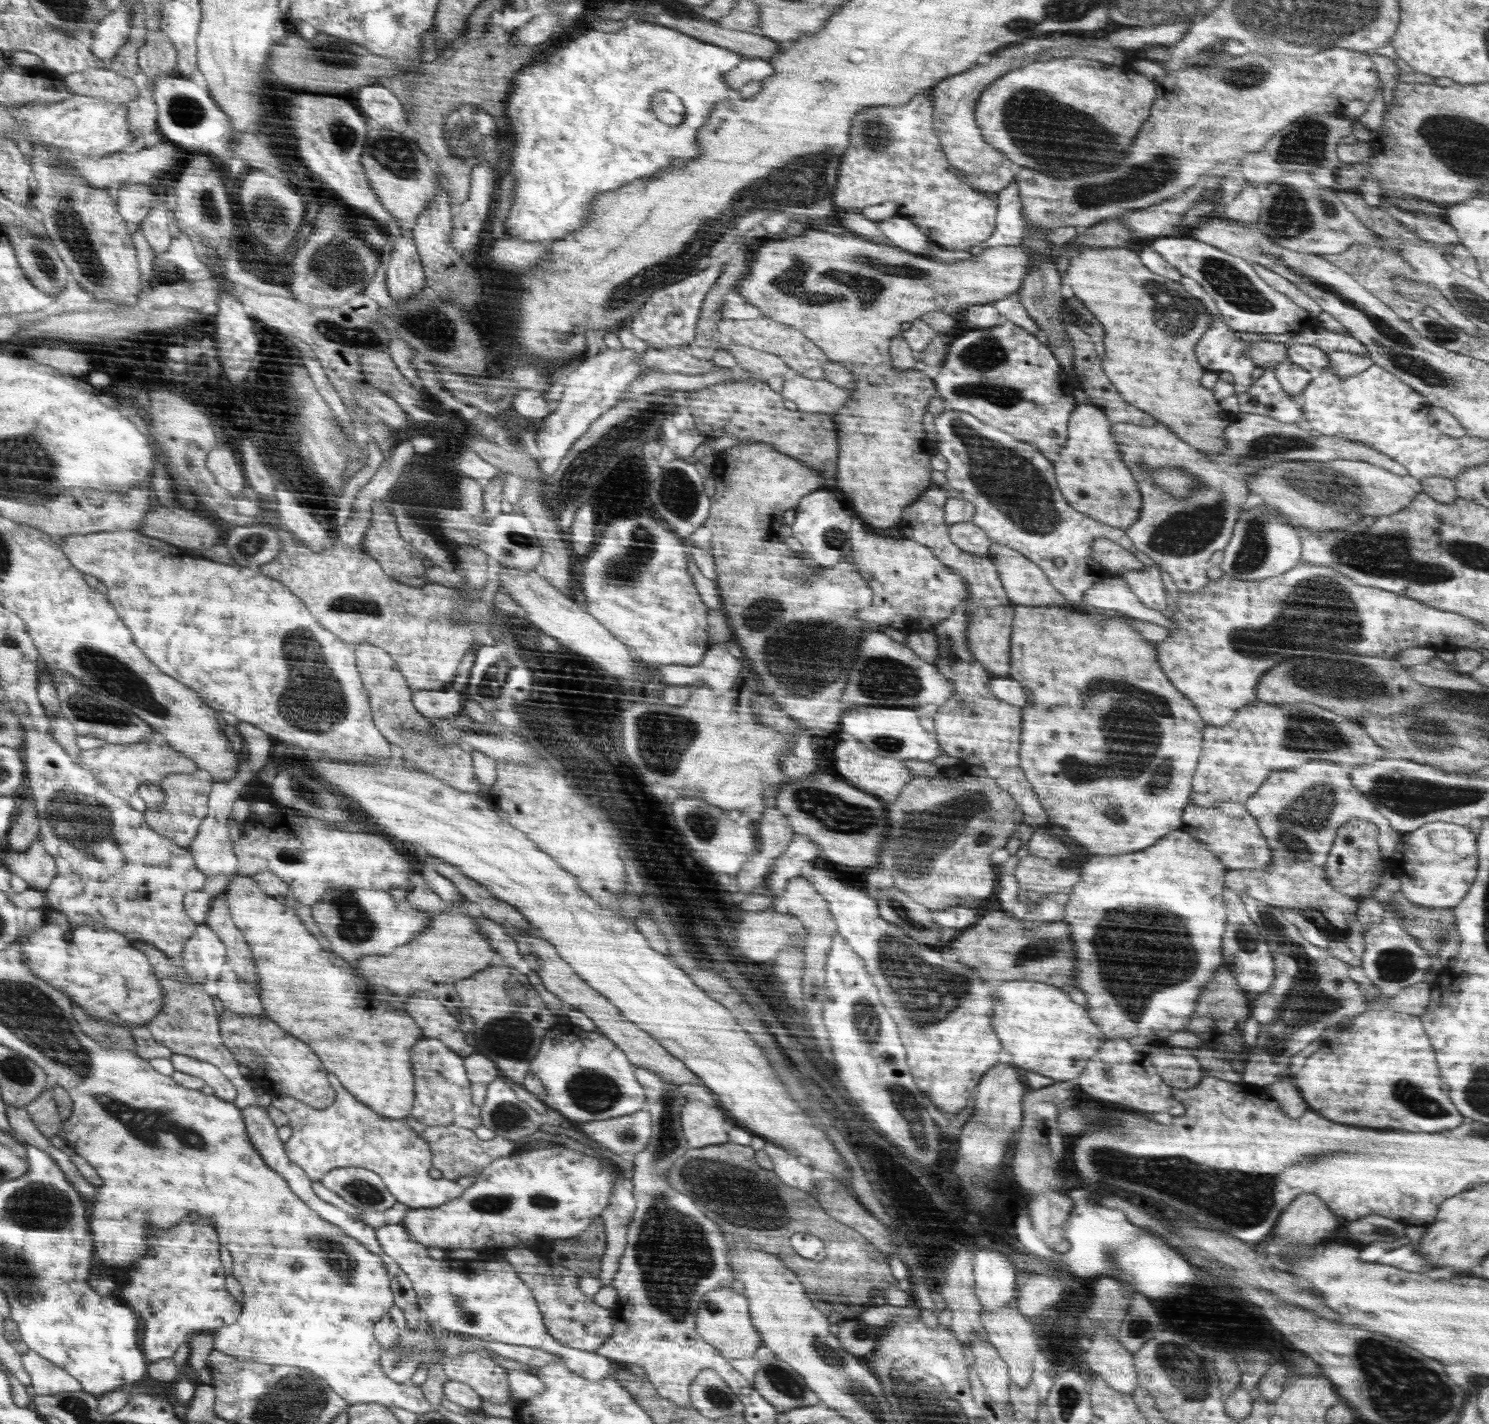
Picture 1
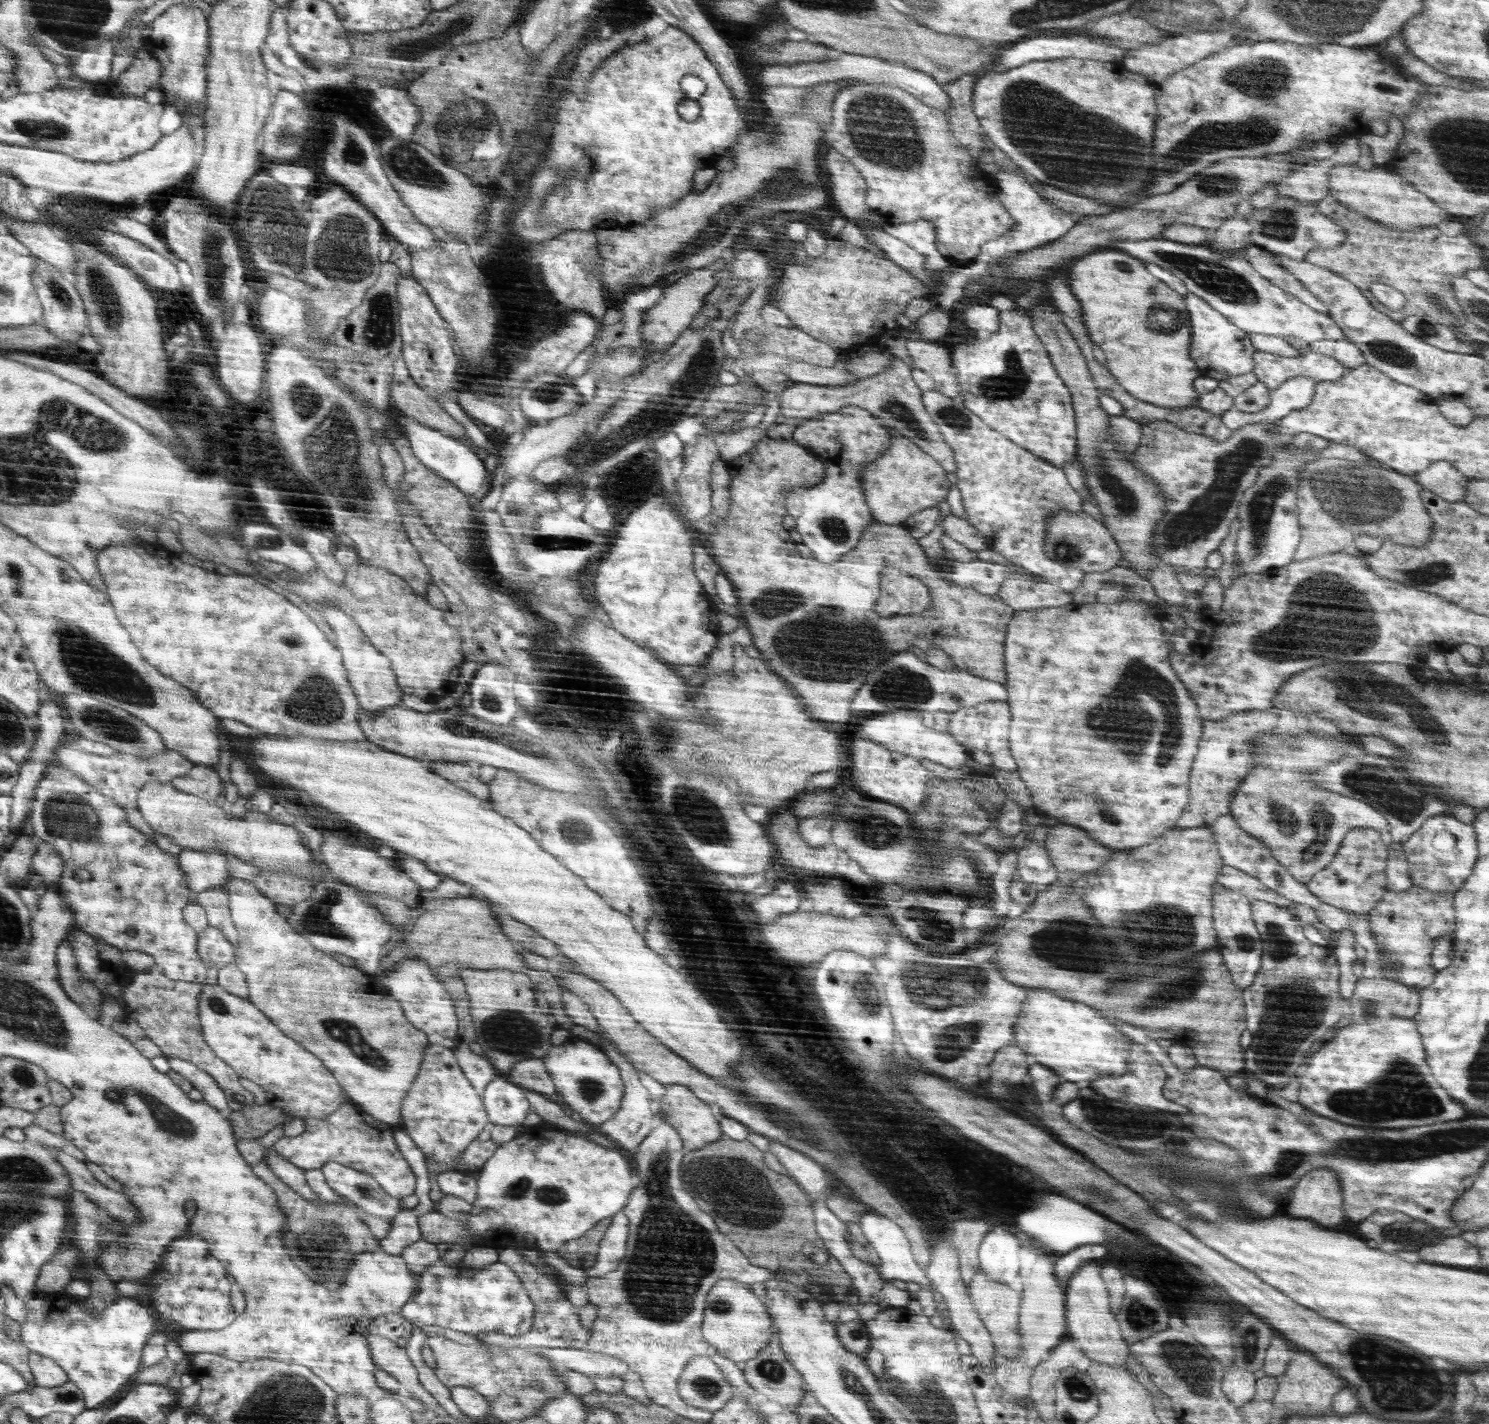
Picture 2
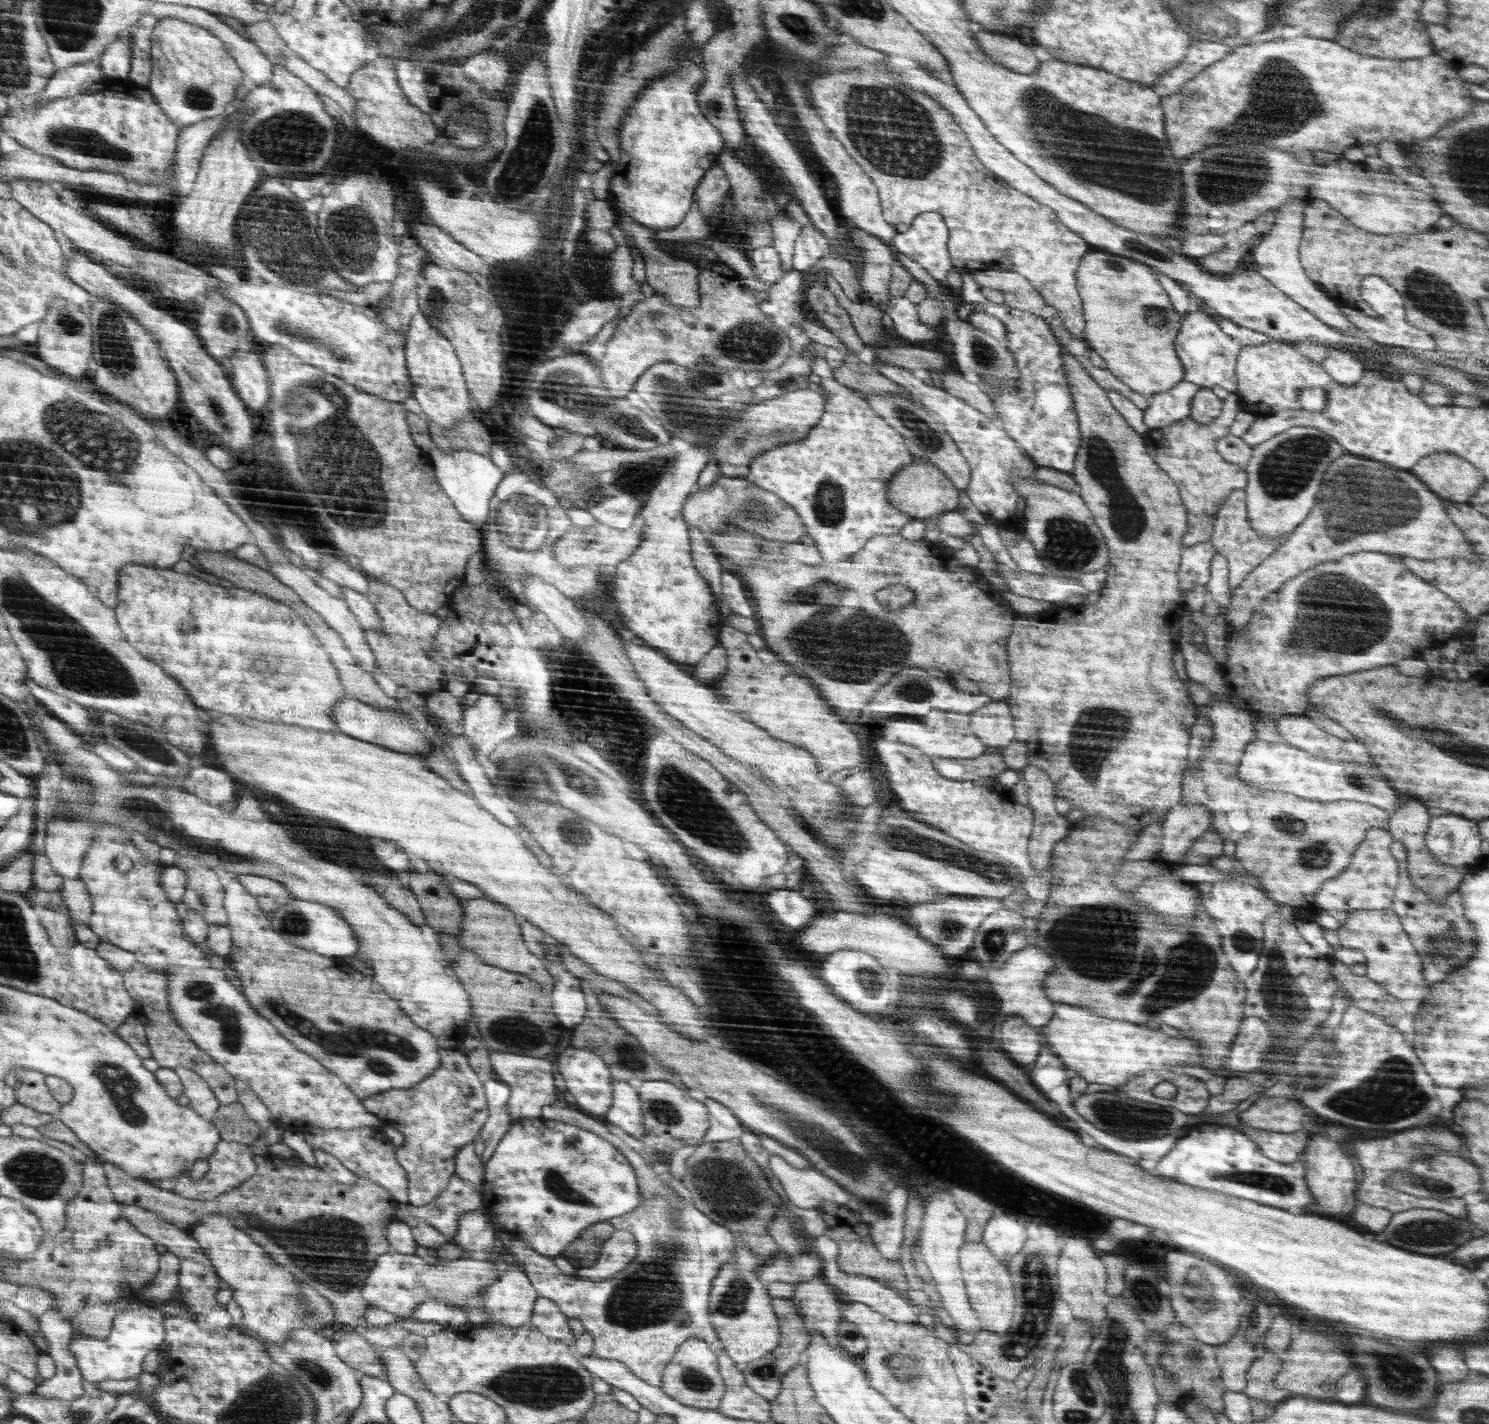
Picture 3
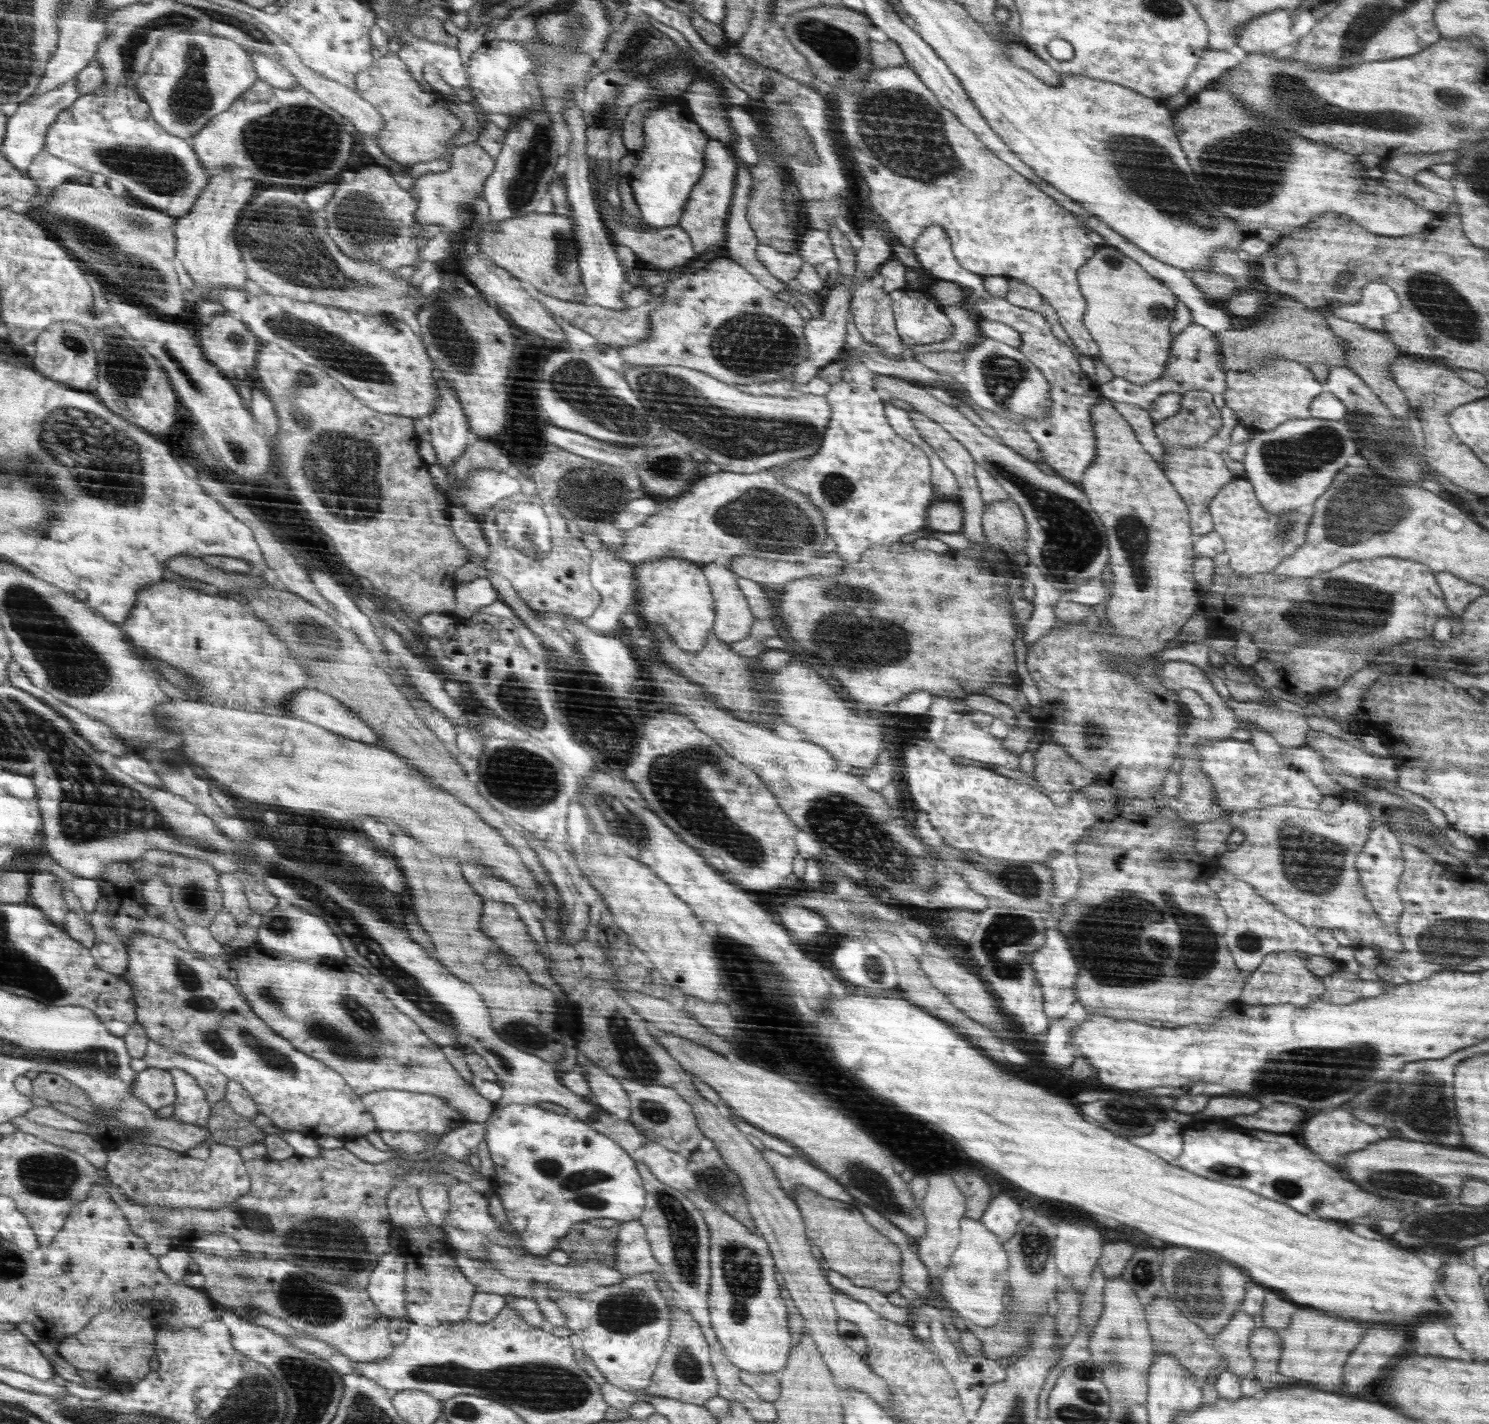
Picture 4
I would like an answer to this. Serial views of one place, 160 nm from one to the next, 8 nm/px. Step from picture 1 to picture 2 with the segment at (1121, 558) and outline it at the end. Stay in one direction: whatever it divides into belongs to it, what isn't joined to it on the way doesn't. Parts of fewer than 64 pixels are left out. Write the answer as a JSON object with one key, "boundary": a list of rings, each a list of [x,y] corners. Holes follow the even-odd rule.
{"boundary":[[[1058,512],[1058,516],[1050,518],[1045,552],[1053,560],[1072,564],[1086,573],[1110,570],[1120,562],[1120,558],[1125,556],[1122,554],[1122,549],[1118,548],[1116,538],[1112,538],[1111,531],[1085,512],[1080,514]]]}

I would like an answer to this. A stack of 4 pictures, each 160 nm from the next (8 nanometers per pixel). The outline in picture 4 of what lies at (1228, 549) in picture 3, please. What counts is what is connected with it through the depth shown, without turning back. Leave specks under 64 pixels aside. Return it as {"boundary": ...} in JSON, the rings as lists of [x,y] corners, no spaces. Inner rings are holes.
{"boundary":[[[1238,479],[1226,484],[1210,502],[1210,516],[1222,542],[1224,552],[1229,557],[1229,567],[1235,575],[1247,577],[1265,573],[1276,568],[1306,542],[1308,524],[1314,514],[1314,508],[1300,508],[1288,516],[1272,516],[1258,504],[1252,484],[1247,479]]]}

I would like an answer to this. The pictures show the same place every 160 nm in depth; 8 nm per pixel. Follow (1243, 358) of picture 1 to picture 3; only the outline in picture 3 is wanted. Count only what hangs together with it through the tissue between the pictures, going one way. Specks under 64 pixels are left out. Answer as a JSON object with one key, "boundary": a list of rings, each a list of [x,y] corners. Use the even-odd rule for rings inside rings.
{"boundary":[[[1196,305],[1182,320],[1180,330],[1173,342],[1176,354],[1184,367],[1182,381],[1191,382],[1202,388],[1220,386],[1233,395],[1235,388],[1235,366],[1243,342],[1224,334],[1210,311]]]}

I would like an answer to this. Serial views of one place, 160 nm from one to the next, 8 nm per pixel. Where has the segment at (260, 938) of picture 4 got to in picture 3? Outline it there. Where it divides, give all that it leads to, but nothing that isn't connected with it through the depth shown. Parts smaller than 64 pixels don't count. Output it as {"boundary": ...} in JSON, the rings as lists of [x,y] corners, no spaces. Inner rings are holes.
{"boundary":[[[294,898],[292,904],[286,904],[286,908],[280,908],[278,912],[274,912],[272,928],[280,932],[286,942],[304,950],[314,950],[322,956],[344,958],[344,956],[357,955],[357,937],[352,924],[349,924],[337,909],[330,908],[326,904]]]}

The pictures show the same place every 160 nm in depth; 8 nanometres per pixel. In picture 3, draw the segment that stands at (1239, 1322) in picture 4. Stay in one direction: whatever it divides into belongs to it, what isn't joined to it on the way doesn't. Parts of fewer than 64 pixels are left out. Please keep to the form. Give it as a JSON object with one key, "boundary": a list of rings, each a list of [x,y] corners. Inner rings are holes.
{"boundary":[[[1237,1330],[1230,1340],[1214,1346],[1214,1350],[1221,1372],[1221,1384],[1226,1389],[1243,1392],[1248,1382],[1246,1373],[1256,1359],[1255,1346]]]}

